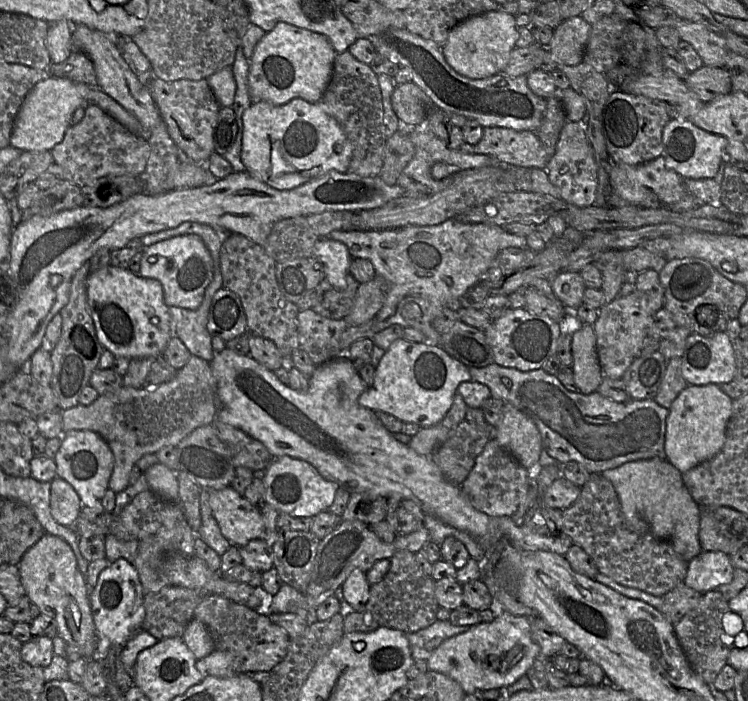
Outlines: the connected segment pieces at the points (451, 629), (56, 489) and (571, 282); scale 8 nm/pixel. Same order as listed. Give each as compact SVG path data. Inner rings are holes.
M436 620L427 628L406 633L415 660L428 660L439 645L453 636L470 630L473 626L455 626L449 621Z
M61 477L51 482L50 511L60 525L71 527L81 514L83 504L73 486Z
M559 271L550 279L550 284L554 295L566 308L577 310L582 304L586 287L579 272Z

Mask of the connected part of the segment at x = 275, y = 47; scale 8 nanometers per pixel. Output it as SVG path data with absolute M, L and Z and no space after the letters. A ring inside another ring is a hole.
M278 22L255 46L249 62L248 87L252 101L283 105L295 98L318 103L329 84L336 51L324 35Z

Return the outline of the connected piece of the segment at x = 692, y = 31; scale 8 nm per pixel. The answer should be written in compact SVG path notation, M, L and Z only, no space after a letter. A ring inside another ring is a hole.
M686 20L675 26L682 41L690 43L703 64L708 67L724 67L729 54L723 37L707 27Z

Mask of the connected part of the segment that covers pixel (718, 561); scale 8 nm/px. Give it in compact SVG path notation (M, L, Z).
M702 551L688 562L684 583L701 593L717 590L732 581L730 556L721 551Z

